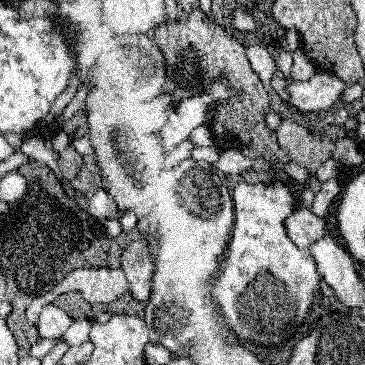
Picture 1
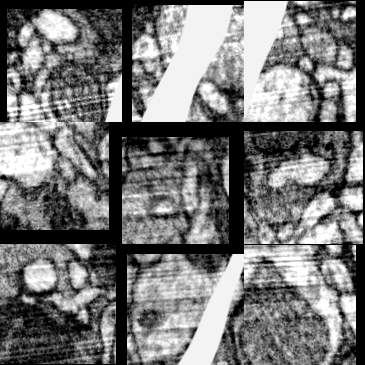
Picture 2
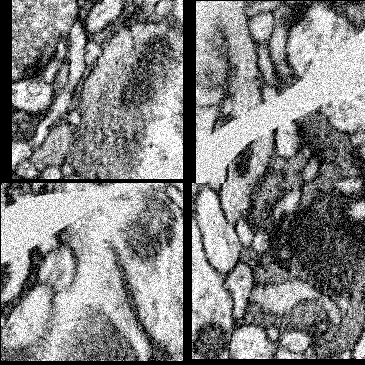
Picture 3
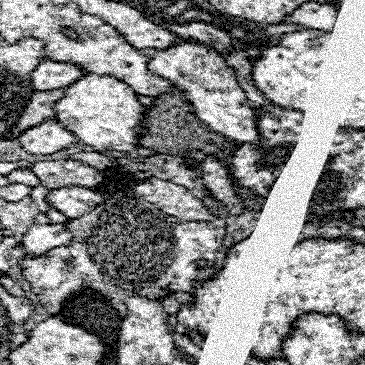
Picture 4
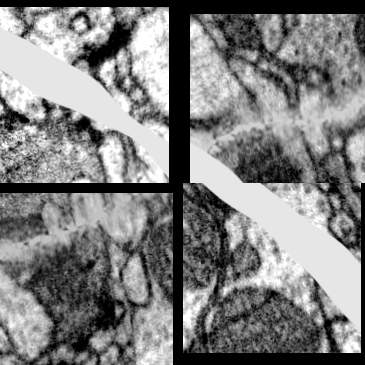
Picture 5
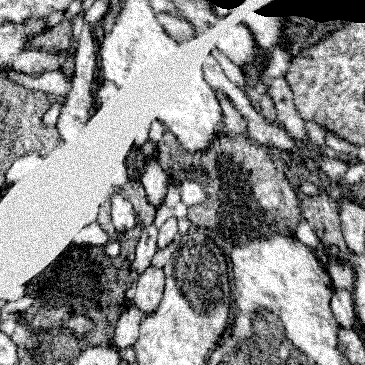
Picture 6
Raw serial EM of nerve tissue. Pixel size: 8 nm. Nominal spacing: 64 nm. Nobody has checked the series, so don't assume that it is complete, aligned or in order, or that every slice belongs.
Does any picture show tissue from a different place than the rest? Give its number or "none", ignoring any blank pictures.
4

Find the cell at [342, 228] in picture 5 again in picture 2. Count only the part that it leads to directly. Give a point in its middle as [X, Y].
[329, 111]

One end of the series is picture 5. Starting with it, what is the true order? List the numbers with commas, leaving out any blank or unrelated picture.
5, 6, 2, 3, 1

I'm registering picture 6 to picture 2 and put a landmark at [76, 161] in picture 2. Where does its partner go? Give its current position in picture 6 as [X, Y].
[233, 104]

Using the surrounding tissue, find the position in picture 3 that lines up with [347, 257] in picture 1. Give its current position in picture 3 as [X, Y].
[21, 292]

